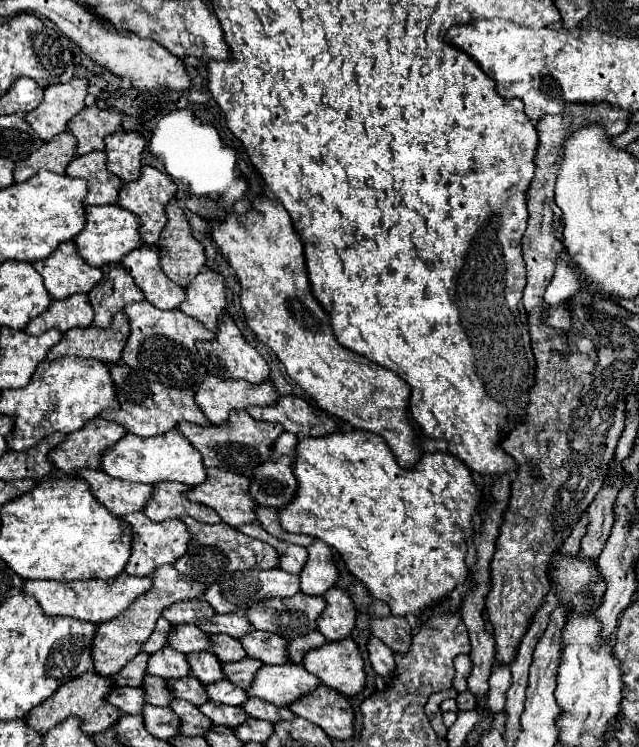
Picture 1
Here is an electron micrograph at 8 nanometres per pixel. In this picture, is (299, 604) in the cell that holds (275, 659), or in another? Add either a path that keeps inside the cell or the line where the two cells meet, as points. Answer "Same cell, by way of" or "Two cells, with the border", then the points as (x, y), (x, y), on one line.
Two cells, with the border (251, 628), (261, 630), (262, 632), (274, 633), (275, 635), (283, 637), (283, 639), (286, 640)

